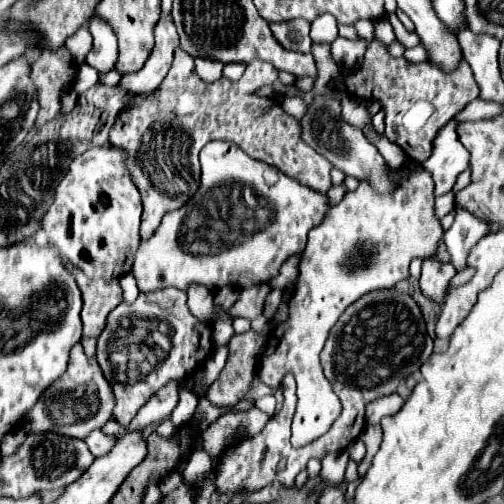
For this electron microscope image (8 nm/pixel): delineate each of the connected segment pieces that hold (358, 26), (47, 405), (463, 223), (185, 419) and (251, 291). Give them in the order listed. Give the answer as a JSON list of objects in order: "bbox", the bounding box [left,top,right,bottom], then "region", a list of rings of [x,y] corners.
[{"bbox":[353,19,373,43],"region":[[[361,19],[361,21],[357,21],[353,27],[355,27],[357,35],[359,35],[359,37],[363,37],[367,43],[373,39],[373,23],[371,23],[369,19],[367,19],[367,21],[365,21],[365,19]]]},{"bbox":[23,343,115,439],"region":[[[77,343],[71,349],[67,371],[41,395],[37,405],[25,415],[23,429],[25,431],[55,431],[69,437],[85,439],[93,429],[101,429],[113,413],[115,395],[113,385],[101,375],[101,367],[97,367],[95,357],[87,357],[83,345]]]},{"bbox":[443,207,489,271],"region":[[[457,207],[455,223],[449,227],[449,231],[445,231],[445,237],[443,237],[445,247],[451,255],[451,263],[457,271],[467,267],[469,251],[485,235],[489,235],[489,223],[485,223],[483,219],[477,219],[471,213],[467,213],[465,209]]]},{"bbox":[171,389,199,427],"region":[[[181,389],[179,403],[177,403],[177,407],[173,409],[173,413],[171,413],[173,425],[175,425],[175,427],[181,427],[181,425],[189,423],[191,417],[193,417],[193,413],[195,413],[195,409],[197,409],[197,405],[199,405],[197,395],[195,395],[191,389]]]},{"bbox":[229,283,271,319],"region":[[[261,283],[261,285],[253,285],[249,289],[243,289],[239,301],[233,305],[233,309],[229,309],[231,317],[257,319],[263,313],[265,299],[267,299],[269,293],[271,293],[269,283]]]}]

